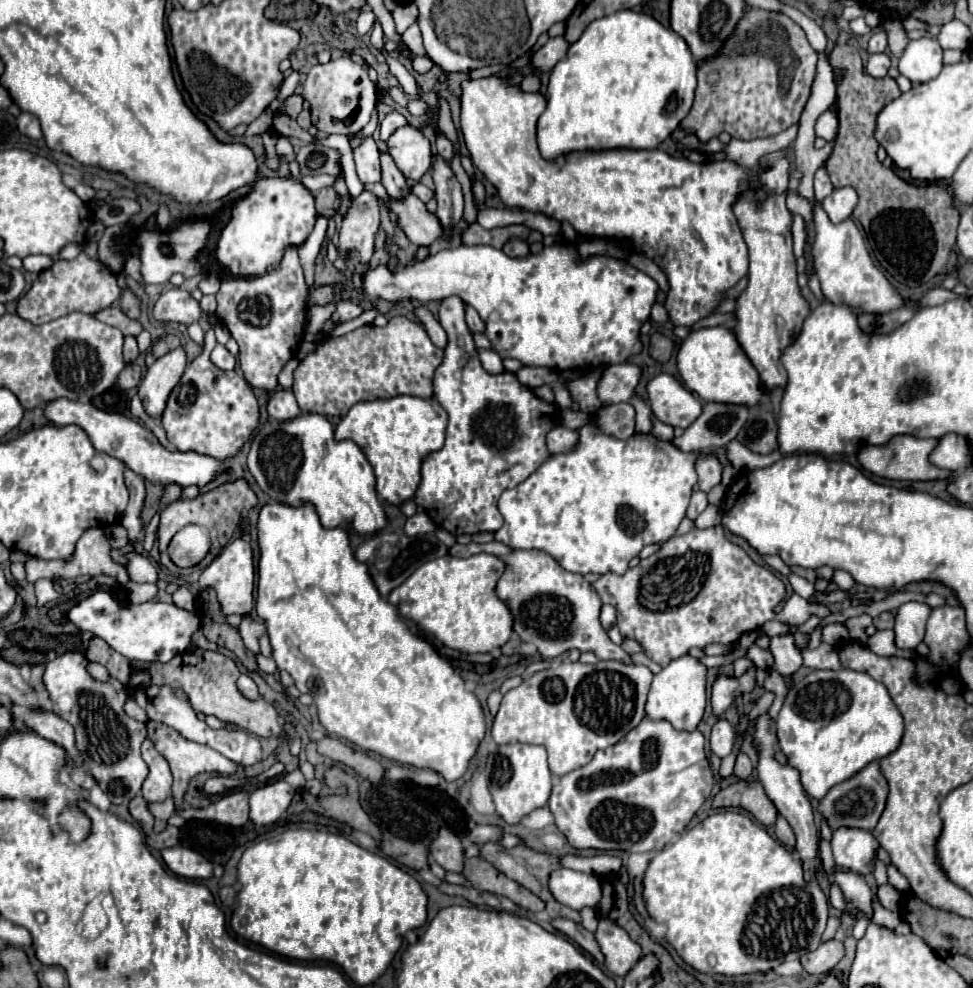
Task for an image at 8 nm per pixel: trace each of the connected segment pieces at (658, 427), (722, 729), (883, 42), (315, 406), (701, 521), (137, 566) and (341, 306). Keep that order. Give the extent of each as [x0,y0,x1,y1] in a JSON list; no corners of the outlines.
[[651,417,673,441],[709,719,735,757],[867,29,887,53],[293,317,443,417],[693,505,721,529],[125,551,157,583],[333,301,363,323]]

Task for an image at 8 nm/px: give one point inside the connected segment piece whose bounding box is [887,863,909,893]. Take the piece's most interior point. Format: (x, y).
(896, 879)

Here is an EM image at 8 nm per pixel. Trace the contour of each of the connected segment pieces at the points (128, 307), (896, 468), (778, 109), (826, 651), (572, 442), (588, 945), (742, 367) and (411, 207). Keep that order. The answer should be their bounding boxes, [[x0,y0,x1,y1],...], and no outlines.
[[119,291,139,319],[857,435,953,481],[681,7,817,143],[803,643,841,669],[549,427,579,455],[551,917,603,963],[677,325,763,405],[393,193,443,245]]

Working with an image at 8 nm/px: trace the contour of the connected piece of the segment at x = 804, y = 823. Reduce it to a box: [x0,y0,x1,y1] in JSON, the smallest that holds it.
[753,715,821,881]

